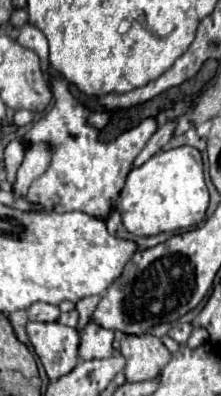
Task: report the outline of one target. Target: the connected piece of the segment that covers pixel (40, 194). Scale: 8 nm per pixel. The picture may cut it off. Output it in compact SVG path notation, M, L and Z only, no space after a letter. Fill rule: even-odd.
M54 77L51 89L56 93L56 103L40 121L32 125L32 129L26 133L26 141L48 141L54 147L54 157L48 171L30 185L26 199L44 205L44 211L82 211L92 217L106 219L110 207L116 203L124 187L126 175L132 169L132 161L158 129L156 119L148 117L138 127L125 131L116 140L100 143L98 129L86 123L88 109L72 97L72 93L68 91L68 83ZM52 119L56 119L54 125Z

